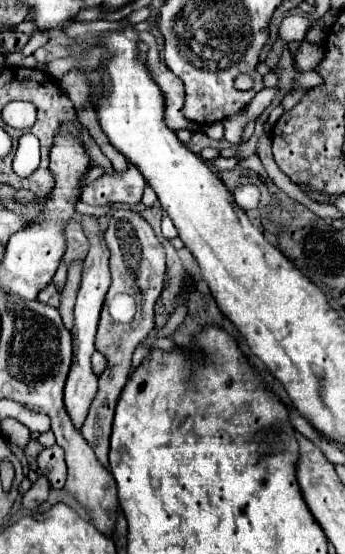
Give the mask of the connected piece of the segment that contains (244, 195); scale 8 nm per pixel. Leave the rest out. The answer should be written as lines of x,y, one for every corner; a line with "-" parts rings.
245,183
243,187
237,187
237,189
233,191
233,197
235,197
237,205
239,205
243,211
251,211
251,209
257,209
261,195
251,195
251,193
247,193
247,183

